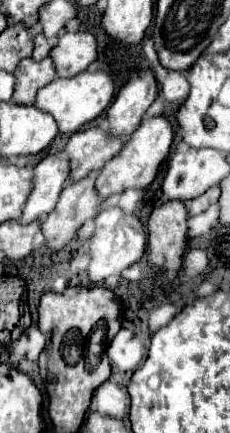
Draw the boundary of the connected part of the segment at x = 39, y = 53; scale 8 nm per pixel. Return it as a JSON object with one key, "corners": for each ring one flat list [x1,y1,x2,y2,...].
{"corners":[[37,34,35,36,35,50,33,50,33,58,39,62,39,60,43,60,43,58,47,58,49,56,49,52,51,52,51,48,53,48,53,44,43,36,43,34]]}

